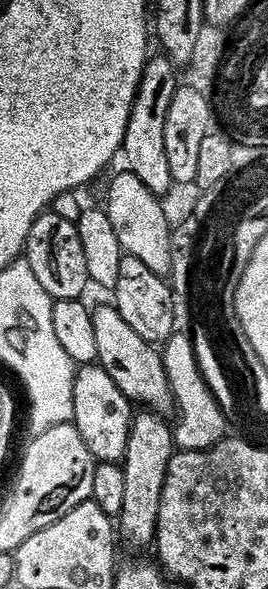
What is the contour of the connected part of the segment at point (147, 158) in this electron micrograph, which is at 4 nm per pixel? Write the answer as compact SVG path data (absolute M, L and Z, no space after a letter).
M164 54L151 55L146 61L142 77L138 83L138 92L134 95L132 110L128 116L128 126L124 130L124 138L120 149L121 159L126 159L125 171L136 174L148 190L156 197L165 197L169 188L175 187L172 170L168 170L168 157L164 151L164 118L168 118L168 105L172 102L172 94L177 90L180 76L176 73L176 65Z

